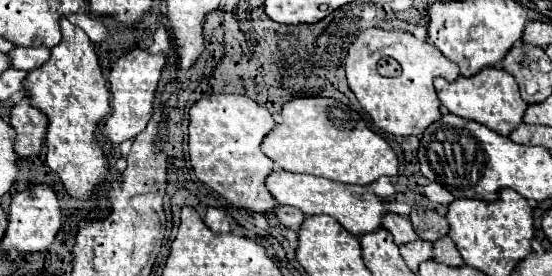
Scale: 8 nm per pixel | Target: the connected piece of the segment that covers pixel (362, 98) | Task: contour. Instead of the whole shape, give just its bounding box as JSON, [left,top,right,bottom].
[345,29,459,137]

